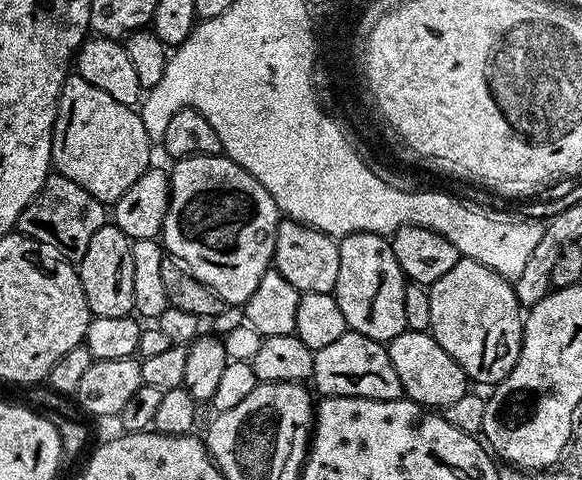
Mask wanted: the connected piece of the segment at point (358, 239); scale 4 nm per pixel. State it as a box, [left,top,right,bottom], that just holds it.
[333,233,408,343]

